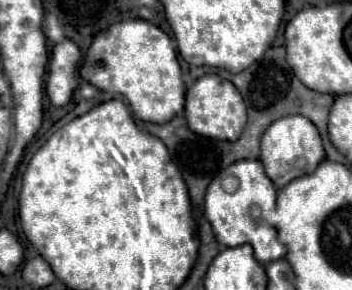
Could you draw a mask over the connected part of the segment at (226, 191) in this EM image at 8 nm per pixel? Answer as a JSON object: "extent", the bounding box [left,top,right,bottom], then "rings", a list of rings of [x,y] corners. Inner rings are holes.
{"extent":[204,159,286,265],"rings":[[[242,159],[242,161],[232,163],[228,169],[224,169],[220,175],[216,175],[212,179],[212,183],[208,185],[208,191],[206,191],[206,203],[204,203],[206,211],[204,213],[206,213],[206,219],[210,221],[220,245],[236,247],[236,245],[248,243],[254,247],[254,257],[266,265],[270,261],[284,257],[286,249],[278,241],[278,233],[272,225],[268,225],[266,221],[260,221],[260,223],[252,221],[250,207],[256,205],[262,209],[262,213],[268,213],[274,209],[274,203],[276,203],[276,187],[266,177],[260,161]]]}

